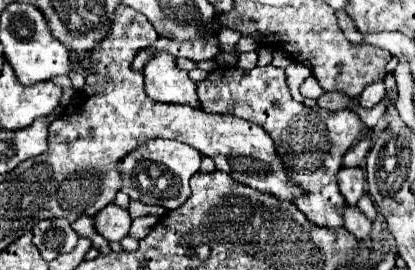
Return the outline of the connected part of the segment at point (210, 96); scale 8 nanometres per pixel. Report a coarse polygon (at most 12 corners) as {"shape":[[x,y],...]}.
{"shape":[[217,68],[209,114],[261,126],[301,188],[295,206],[341,228],[335,172],[365,136],[351,110],[291,98],[283,68]]}

